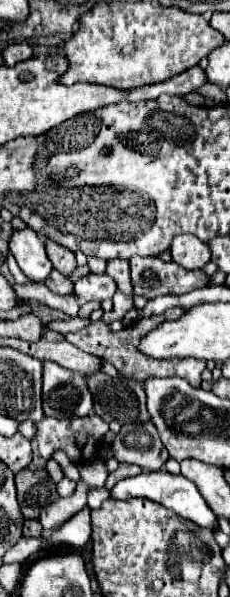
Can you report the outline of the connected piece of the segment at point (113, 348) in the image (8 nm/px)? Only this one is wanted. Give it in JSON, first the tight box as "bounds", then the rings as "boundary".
{"bounds":[65,306,205,386],"boundary":[[[175,306],[175,308],[169,308],[167,312],[163,314],[157,314],[157,316],[149,316],[149,318],[141,318],[139,322],[123,328],[121,332],[111,332],[109,324],[99,320],[99,322],[91,322],[87,328],[79,330],[79,332],[73,332],[73,334],[67,334],[65,340],[71,342],[73,346],[81,348],[83,352],[89,352],[89,354],[95,354],[97,358],[103,358],[105,362],[111,362],[123,376],[131,376],[135,380],[145,380],[147,376],[179,376],[183,380],[187,380],[191,386],[199,386],[201,384],[201,372],[205,370],[205,362],[199,362],[197,358],[163,358],[163,360],[157,360],[157,358],[147,358],[141,350],[137,350],[143,334],[149,334],[151,330],[155,330],[157,326],[161,326],[161,322],[165,320],[175,320],[179,316],[183,316],[187,312],[187,308],[181,308],[181,306]]]}

